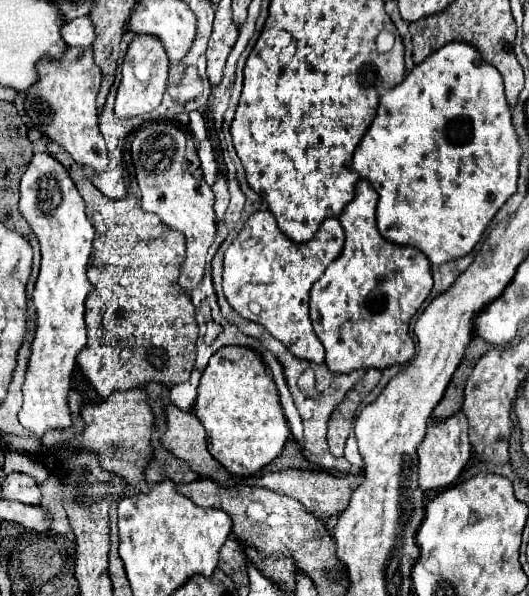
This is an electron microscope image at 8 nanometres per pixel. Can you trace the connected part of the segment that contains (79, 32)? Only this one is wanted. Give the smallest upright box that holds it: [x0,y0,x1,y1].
[61,16,95,48]

